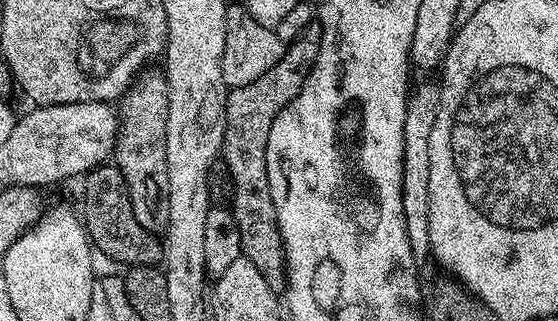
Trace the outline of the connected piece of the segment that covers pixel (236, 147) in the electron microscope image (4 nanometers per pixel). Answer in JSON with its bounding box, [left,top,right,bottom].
[222,22,319,294]

